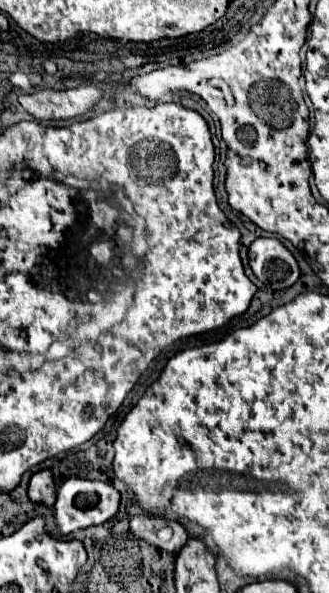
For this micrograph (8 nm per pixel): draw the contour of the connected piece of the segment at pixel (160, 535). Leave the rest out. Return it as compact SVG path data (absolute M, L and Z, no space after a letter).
M133 516L131 534L149 542L151 546L167 550L169 554L177 554L187 542L185 528L179 522L161 516Z

